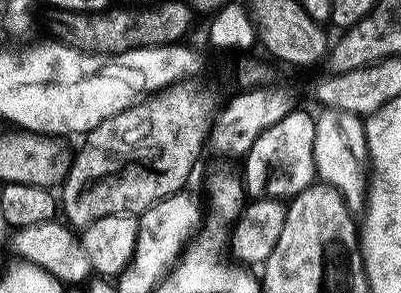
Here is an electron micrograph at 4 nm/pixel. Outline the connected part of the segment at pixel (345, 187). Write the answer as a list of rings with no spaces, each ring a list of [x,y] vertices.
[[[326,108],[321,112],[323,114],[319,113],[314,123],[314,169],[317,177],[341,194],[347,209],[351,212],[361,211],[368,202],[368,151],[363,119],[346,110]]]

